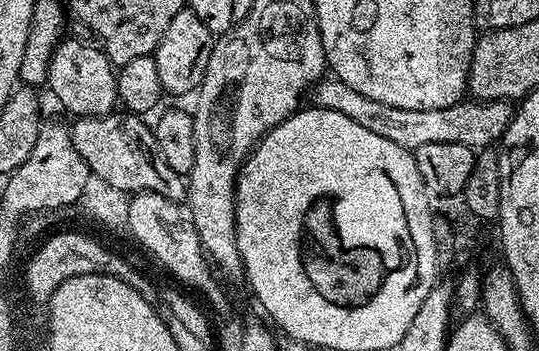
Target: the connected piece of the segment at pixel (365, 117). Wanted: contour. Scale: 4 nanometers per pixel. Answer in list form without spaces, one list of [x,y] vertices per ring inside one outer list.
[[[322,77],[313,84],[311,88],[311,103],[314,107],[322,107],[323,109],[331,109],[335,113],[343,113],[343,117],[351,117],[351,121],[357,122],[358,125],[363,125],[363,129],[371,129],[371,133],[379,133],[379,137],[387,137],[387,141],[395,141],[395,145],[399,145],[408,151],[417,151],[419,145],[436,145],[441,142],[442,145],[467,145],[474,149],[489,149],[494,145],[500,144],[501,138],[505,135],[505,127],[513,120],[513,112],[515,110],[512,102],[504,99],[486,99],[484,101],[462,101],[451,105],[447,109],[398,109],[395,105],[383,105],[383,101],[374,101],[372,97],[363,97],[363,93],[359,93],[355,89],[351,89],[351,85],[347,85],[347,81],[336,77]]]

